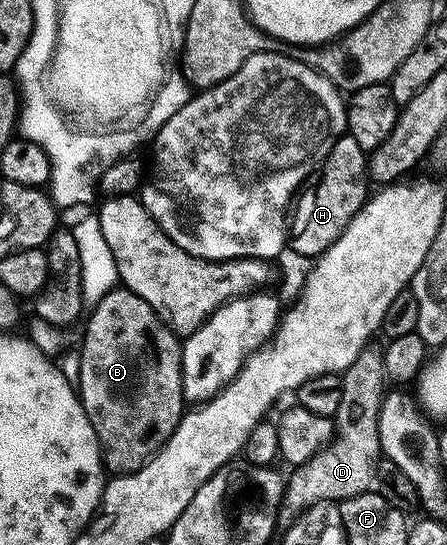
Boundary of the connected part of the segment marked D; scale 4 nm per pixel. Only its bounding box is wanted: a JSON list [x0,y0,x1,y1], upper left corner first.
[283,347,387,518]

